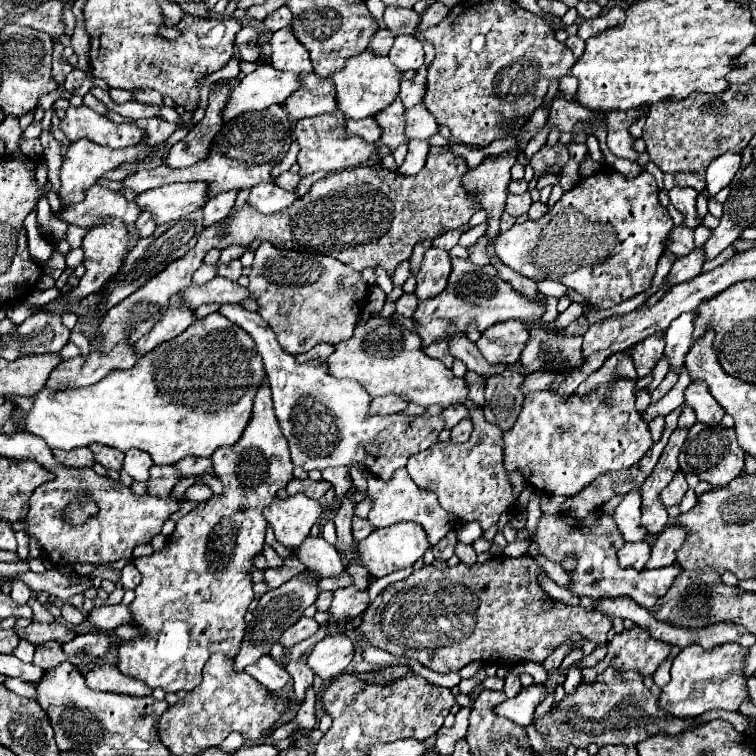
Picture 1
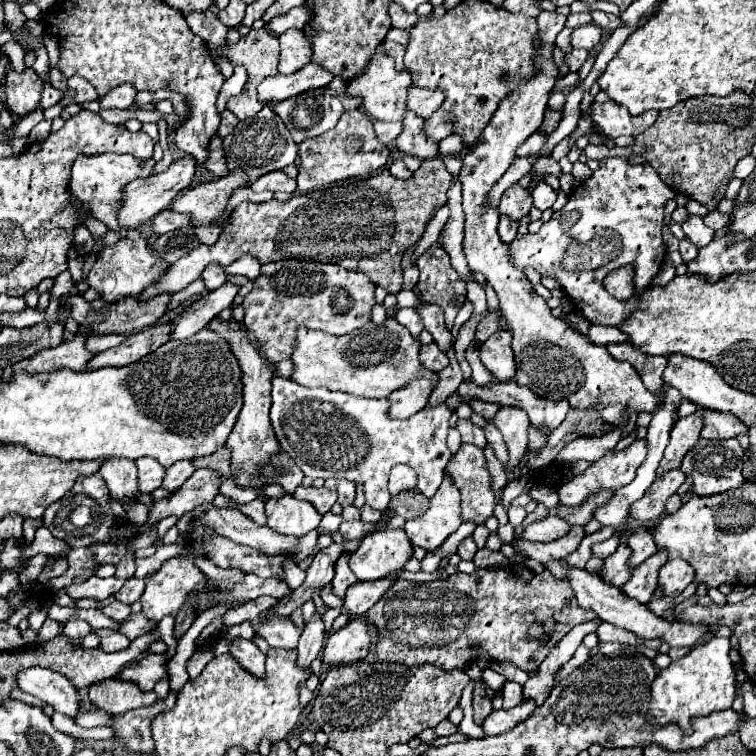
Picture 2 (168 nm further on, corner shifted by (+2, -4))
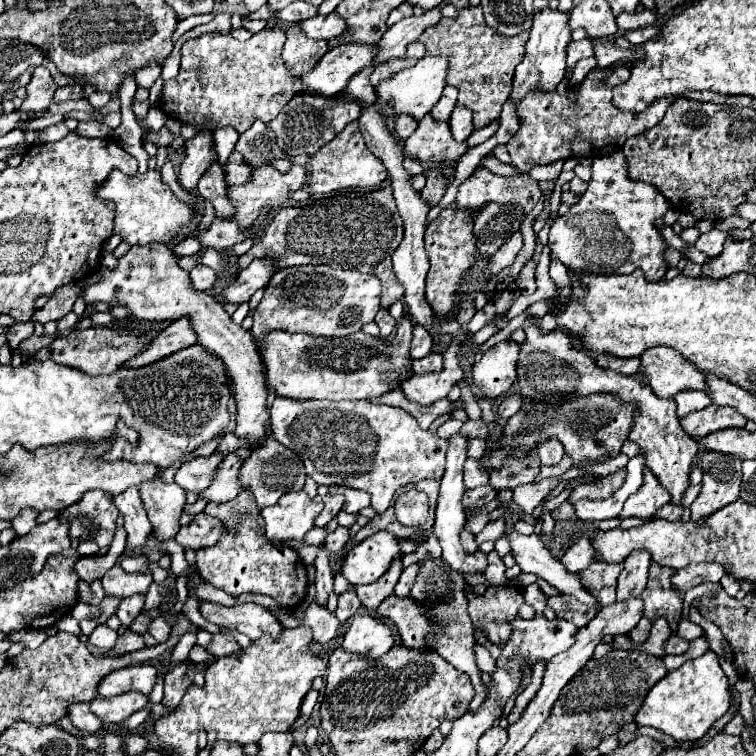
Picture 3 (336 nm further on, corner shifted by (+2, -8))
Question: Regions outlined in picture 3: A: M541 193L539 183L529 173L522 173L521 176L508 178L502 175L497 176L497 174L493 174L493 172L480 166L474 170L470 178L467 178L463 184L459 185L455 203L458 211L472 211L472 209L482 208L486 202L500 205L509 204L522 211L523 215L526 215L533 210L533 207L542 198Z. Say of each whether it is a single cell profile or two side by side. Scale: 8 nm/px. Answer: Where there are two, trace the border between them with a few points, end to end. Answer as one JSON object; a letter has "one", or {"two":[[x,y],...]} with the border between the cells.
{"A":"one"}

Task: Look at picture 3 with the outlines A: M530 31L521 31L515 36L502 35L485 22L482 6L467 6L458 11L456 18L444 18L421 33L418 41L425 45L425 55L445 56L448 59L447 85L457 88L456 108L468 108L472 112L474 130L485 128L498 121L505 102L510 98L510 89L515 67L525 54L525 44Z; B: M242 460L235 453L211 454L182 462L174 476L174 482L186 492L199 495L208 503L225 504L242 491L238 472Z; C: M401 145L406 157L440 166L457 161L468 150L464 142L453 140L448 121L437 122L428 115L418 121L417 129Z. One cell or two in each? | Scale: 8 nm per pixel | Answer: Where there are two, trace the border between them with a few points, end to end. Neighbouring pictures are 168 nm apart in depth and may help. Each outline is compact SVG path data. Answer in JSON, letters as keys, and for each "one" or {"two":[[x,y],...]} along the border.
{"A":"one","B":{"two":[[224,455],[216,466],[210,482],[198,494]]},"C":"one"}

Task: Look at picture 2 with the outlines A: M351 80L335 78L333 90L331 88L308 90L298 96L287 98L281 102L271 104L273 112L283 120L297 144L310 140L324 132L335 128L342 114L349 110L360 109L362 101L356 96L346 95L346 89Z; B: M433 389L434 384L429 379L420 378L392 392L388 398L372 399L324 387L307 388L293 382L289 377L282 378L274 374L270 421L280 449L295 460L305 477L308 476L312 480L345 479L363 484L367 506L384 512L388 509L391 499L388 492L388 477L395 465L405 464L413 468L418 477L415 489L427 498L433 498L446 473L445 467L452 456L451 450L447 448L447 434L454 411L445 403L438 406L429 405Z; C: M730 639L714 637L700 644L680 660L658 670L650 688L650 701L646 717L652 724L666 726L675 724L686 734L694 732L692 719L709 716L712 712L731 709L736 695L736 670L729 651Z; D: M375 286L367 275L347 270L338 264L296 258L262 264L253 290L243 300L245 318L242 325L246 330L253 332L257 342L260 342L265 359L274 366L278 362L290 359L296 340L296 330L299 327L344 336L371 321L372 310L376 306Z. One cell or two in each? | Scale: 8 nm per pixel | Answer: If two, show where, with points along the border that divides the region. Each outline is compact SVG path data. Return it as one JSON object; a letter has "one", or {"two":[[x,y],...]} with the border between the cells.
{"A":"one","B":{"two":[[390,397],[387,412],[390,417],[394,418],[408,417],[428,405]]},"C":"one","D":"one"}

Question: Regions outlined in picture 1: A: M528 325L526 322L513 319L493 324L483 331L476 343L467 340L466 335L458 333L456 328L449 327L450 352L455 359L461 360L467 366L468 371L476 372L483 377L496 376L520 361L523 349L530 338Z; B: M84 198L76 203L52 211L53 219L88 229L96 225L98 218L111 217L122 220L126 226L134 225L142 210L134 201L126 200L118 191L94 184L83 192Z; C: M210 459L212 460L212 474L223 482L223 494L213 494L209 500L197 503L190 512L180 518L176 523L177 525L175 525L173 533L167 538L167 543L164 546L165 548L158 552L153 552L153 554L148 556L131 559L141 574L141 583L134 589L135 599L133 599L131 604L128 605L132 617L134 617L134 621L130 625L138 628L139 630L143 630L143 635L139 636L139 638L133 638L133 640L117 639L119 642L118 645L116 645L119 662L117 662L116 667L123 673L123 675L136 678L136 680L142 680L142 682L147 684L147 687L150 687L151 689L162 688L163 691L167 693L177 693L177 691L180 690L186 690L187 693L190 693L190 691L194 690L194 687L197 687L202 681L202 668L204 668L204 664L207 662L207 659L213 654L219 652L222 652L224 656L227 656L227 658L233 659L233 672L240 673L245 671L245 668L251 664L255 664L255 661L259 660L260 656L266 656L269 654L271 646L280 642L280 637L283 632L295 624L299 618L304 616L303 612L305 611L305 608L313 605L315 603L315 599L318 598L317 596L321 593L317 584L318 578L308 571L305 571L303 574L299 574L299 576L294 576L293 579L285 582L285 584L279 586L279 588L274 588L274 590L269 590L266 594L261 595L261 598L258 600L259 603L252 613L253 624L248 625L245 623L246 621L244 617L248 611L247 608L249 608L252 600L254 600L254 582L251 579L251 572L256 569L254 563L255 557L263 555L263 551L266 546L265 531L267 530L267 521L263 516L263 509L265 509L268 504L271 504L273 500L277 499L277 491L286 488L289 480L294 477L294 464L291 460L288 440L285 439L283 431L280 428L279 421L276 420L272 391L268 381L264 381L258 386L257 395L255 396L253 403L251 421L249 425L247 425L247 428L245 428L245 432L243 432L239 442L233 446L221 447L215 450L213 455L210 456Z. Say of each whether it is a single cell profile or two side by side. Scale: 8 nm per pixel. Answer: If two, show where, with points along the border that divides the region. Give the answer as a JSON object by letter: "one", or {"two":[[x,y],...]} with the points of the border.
{"A":{"two":[[476,343],[476,347],[488,361],[491,363],[502,362],[507,367]]},"B":"one","C":{"two":[[248,625],[244,630],[238,651],[233,659]]}}

